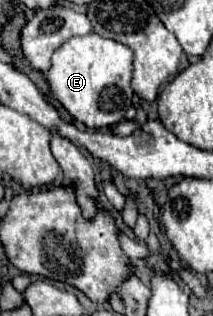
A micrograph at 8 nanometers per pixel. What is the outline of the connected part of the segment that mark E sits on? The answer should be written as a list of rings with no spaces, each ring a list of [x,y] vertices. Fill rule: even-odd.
[[[94,31],[84,37],[72,37],[52,55],[52,67],[46,79],[56,99],[76,121],[96,131],[116,127],[124,119],[126,107],[132,105],[132,51]]]

